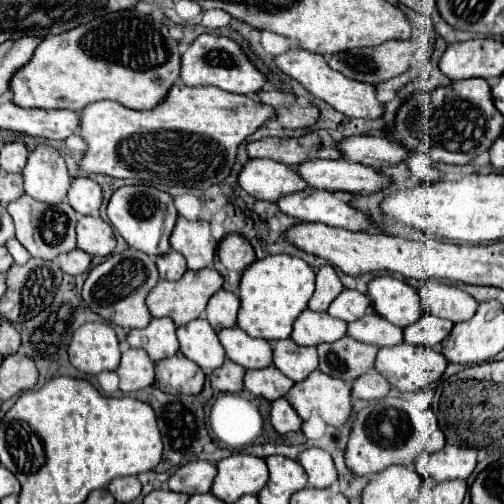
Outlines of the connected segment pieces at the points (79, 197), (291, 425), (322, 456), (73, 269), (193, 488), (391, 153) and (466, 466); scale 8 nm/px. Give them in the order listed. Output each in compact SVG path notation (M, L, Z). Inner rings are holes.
M89 177L73 179L73 187L69 189L69 205L79 215L97 215L103 203L101 185Z
M277 399L271 405L271 423L277 433L285 435L289 431L301 431L303 419L297 415L297 411L287 399Z
M305 449L299 455L299 463L303 465L305 473L309 475L309 485L323 489L337 483L337 471L333 459L323 449Z
M75 249L71 253L59 255L59 265L67 275L81 275L91 269L91 255L83 253L81 249Z
M191 461L183 465L167 483L171 491L177 493L207 493L215 481L217 467L207 461Z
M373 135L345 137L335 141L335 147L339 149L343 159L369 165L373 169L395 165L399 161L405 161L409 155L409 151L403 145L391 143L385 137L373 137Z
M445 445L439 453L421 455L417 461L417 471L425 479L449 481L449 479L469 479L477 467L477 449Z

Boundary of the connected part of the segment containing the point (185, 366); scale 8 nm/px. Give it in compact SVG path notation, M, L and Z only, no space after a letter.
M177 353L155 363L155 385L171 395L199 395L205 385L205 373L183 353Z

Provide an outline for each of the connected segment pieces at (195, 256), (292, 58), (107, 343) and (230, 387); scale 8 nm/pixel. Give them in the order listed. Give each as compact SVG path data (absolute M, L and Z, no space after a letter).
M179 217L171 235L171 245L187 259L191 271L199 271L213 267L219 241L211 235L207 221L187 221L185 217Z
M287 51L277 55L275 65L289 77L293 77L295 81L299 81L313 97L325 101L327 105L331 105L333 109L337 109L339 113L347 115L347 117L361 117L361 119L377 119L383 113L383 103L379 103L375 99L375 87L369 83L359 83L353 79L347 79L343 75L339 75L335 69L331 69L325 61L323 55L311 53L311 51Z
M107 323L81 325L71 339L69 361L87 375L115 371L121 361L121 351L113 327Z
M225 361L225 365L221 365L219 369L215 369L211 373L211 387L215 391L221 393L239 393L243 391L243 377L245 377L245 369L233 361Z

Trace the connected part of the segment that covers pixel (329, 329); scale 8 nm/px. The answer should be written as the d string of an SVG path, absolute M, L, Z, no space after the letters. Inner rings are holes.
M305 309L303 315L293 325L291 339L297 345L319 345L319 343L333 343L339 341L347 333L347 323L341 319L331 317L329 313L315 313Z

